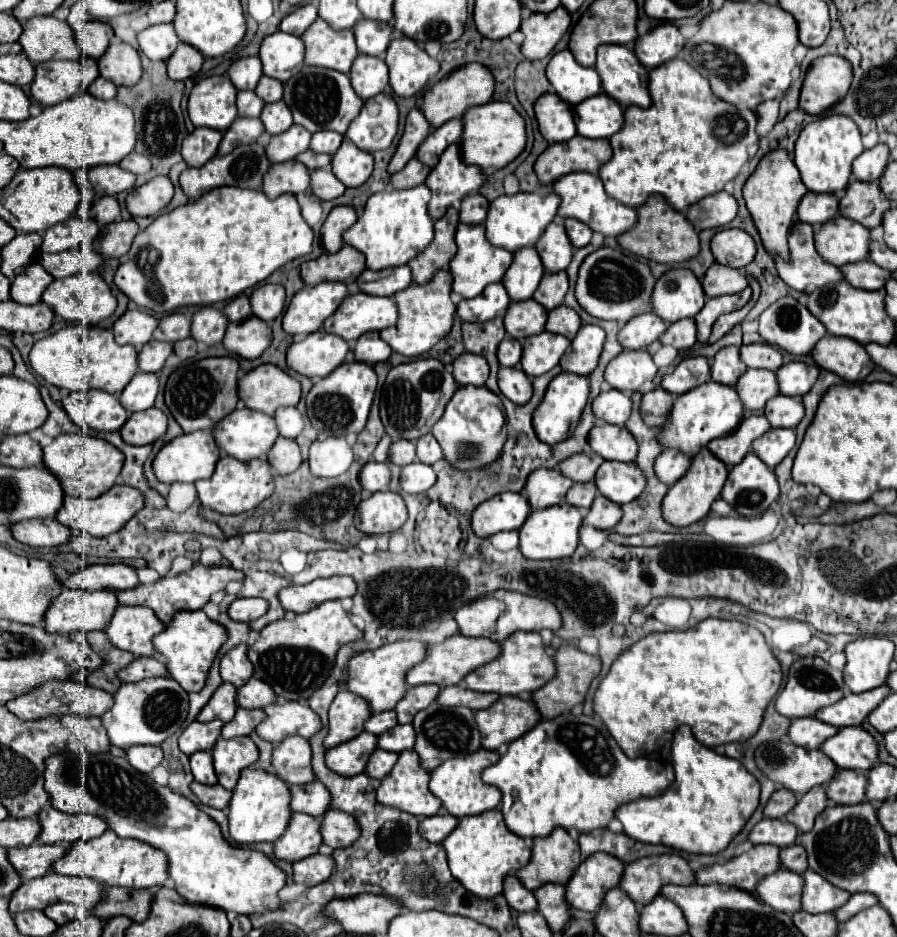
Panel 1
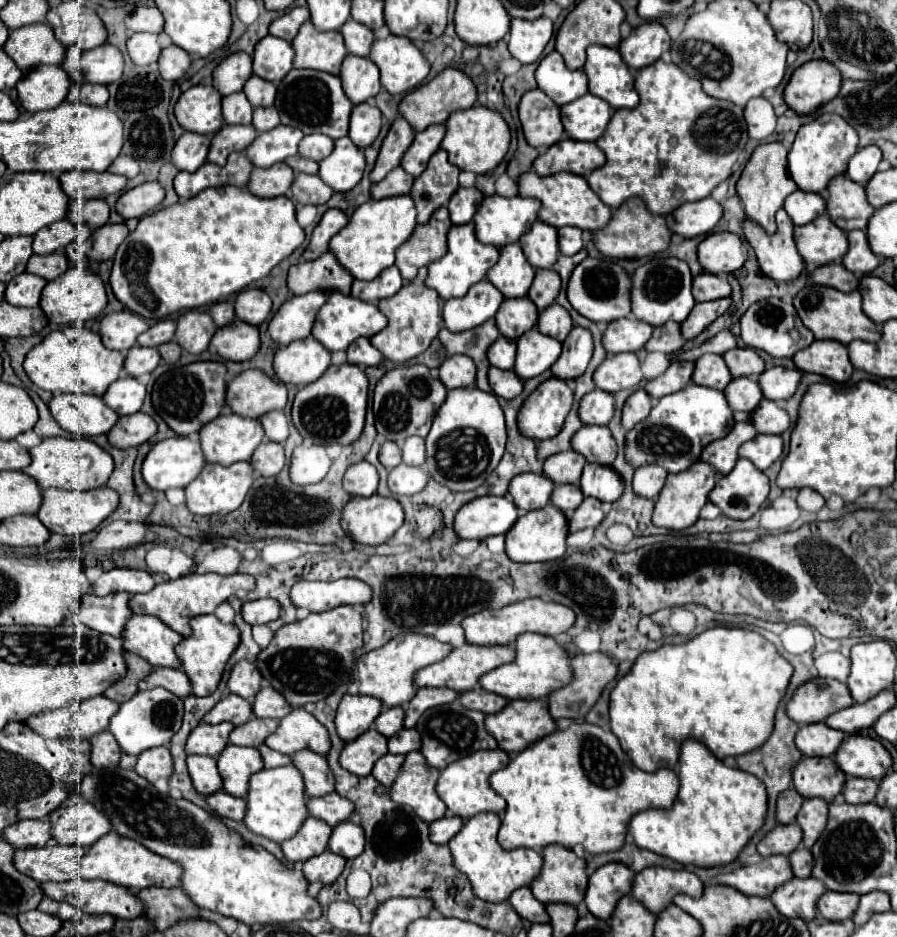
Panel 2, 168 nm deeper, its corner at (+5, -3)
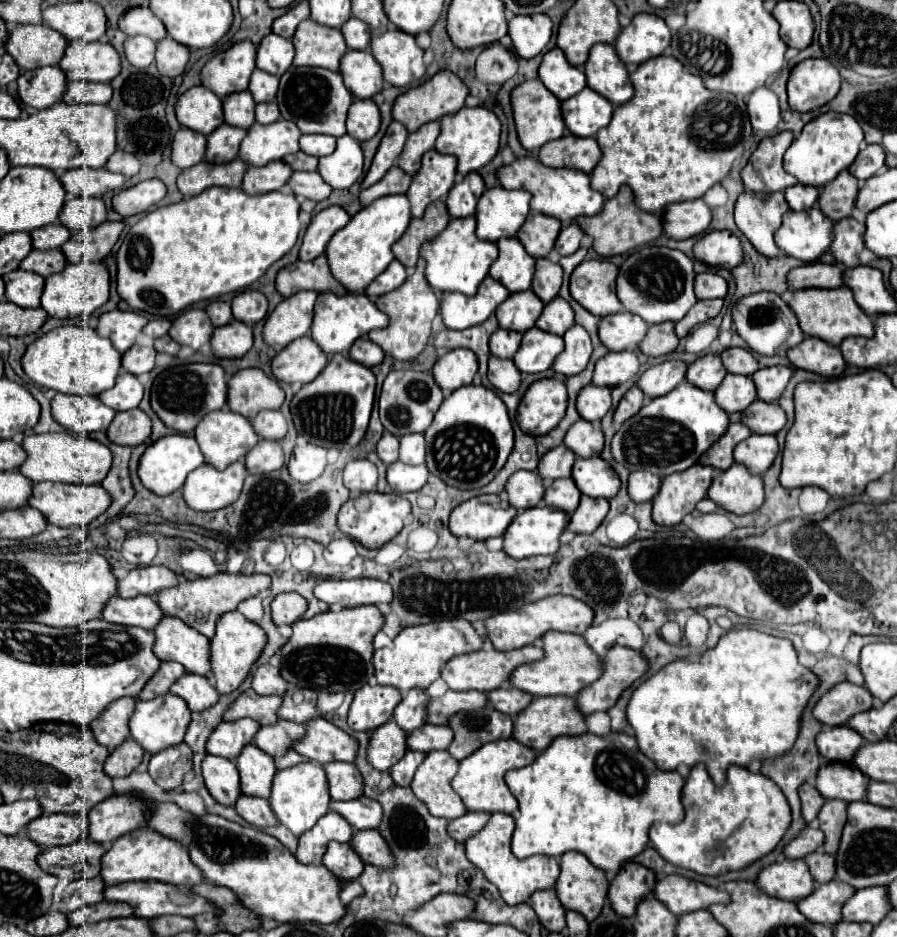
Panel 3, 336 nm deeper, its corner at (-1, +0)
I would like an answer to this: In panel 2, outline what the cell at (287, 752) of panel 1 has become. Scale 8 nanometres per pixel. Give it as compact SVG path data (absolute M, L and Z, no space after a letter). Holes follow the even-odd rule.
M301 751L293 755L293 763L303 773L309 797L323 797L335 791L335 777L325 757L313 751Z

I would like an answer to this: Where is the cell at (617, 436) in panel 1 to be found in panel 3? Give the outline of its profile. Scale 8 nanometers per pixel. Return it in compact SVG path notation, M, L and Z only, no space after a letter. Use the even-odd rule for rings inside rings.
M579 420L569 428L569 432L565 436L565 446L571 448L575 452L575 456L579 456L579 458L599 456L605 446L605 436L603 436L603 430L599 424Z

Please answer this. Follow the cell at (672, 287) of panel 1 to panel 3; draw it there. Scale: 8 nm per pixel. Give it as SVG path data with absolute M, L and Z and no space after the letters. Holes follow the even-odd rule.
M645 246L633 252L619 268L617 296L627 312L641 316L649 324L659 324L667 320L679 322L697 302L693 282L693 260L687 254L663 246Z

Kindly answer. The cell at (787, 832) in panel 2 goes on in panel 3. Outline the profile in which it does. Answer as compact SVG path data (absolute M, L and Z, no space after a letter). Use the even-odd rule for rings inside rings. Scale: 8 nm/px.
M803 828L803 832L799 832L799 836L795 836L785 848L783 848L783 854L787 858L803 858L805 854L809 852L815 852L821 844L823 844L825 836L819 828Z

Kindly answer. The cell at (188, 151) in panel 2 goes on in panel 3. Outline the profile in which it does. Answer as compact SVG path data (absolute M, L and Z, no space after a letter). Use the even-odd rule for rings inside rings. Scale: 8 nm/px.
M181 128L173 138L171 160L177 168L185 170L203 162L205 150L207 150L207 138L203 134L189 128Z

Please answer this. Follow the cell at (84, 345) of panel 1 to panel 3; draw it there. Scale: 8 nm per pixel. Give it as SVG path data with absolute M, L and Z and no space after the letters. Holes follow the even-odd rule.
M59 326L37 338L27 348L21 364L25 374L39 386L65 394L99 396L115 384L121 370L121 352L89 326Z

